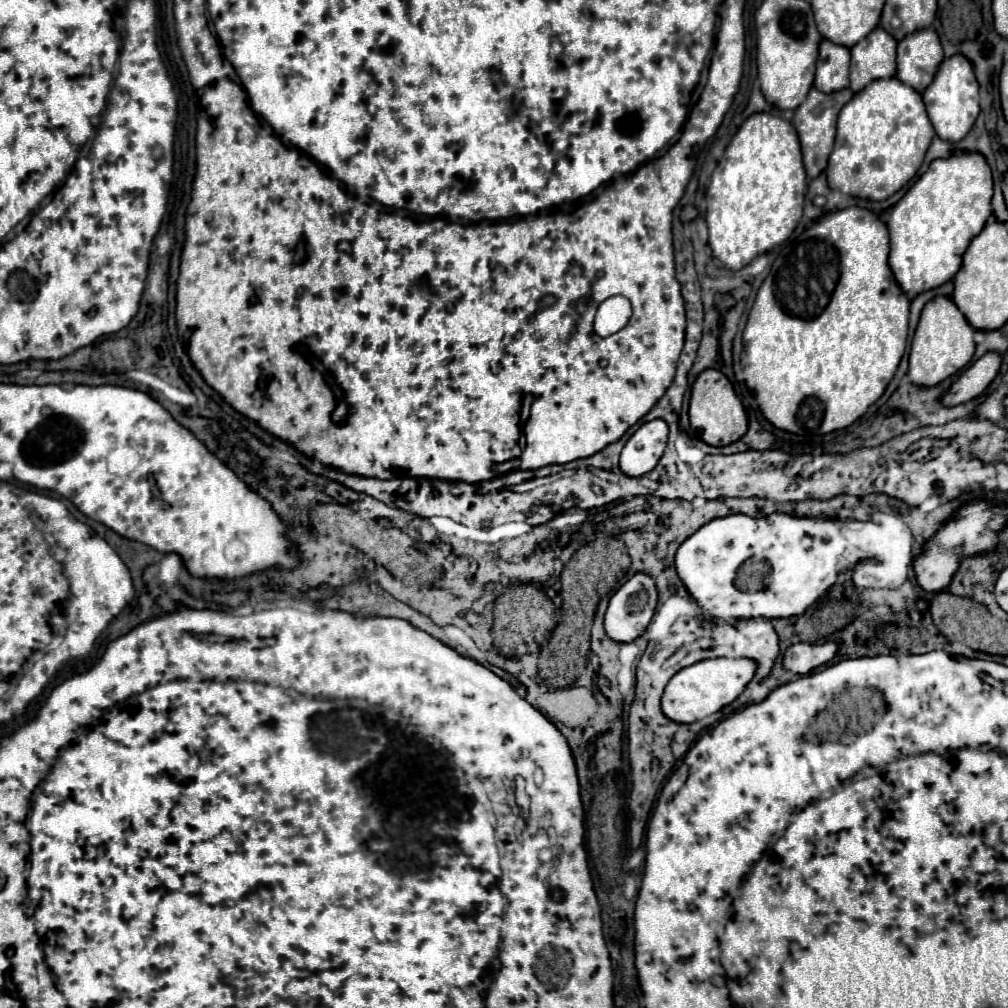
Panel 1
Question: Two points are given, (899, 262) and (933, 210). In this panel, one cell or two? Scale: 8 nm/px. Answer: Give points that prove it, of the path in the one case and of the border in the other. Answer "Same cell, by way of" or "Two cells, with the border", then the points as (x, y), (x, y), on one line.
Same cell, by way of (899, 261), (910, 246), (912, 224)

